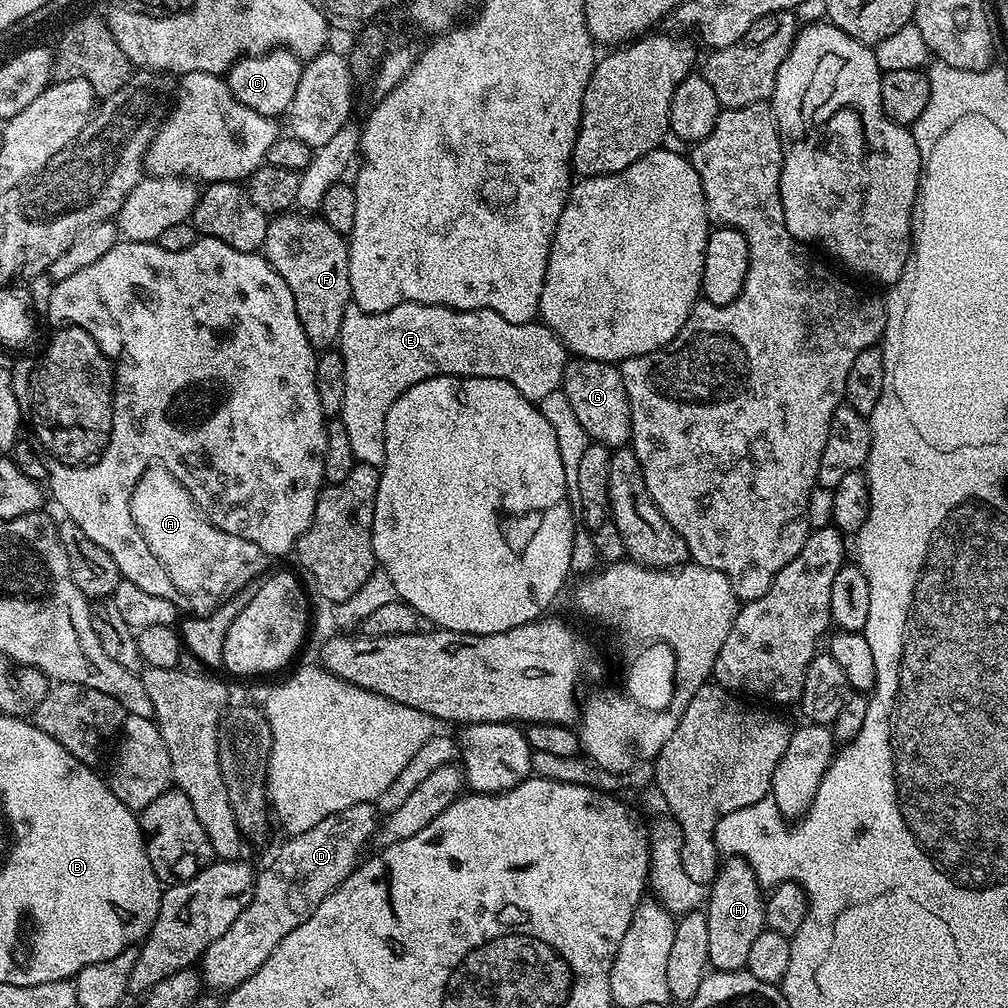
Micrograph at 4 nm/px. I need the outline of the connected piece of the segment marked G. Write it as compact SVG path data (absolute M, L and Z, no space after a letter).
M569 359L564 365L562 391L570 398L570 406L582 422L589 441L605 444L607 448L625 447L632 438L632 411L619 367L606 360Z

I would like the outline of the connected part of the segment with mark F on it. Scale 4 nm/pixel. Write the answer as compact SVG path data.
M289 210L269 219L262 255L271 268L280 275L282 282L290 286L290 294L294 294L294 306L298 310L298 322L302 322L302 330L312 343L312 347L317 350L331 349L340 339L342 318L352 304L348 240L341 232L334 230L334 226L320 219L319 215Z

